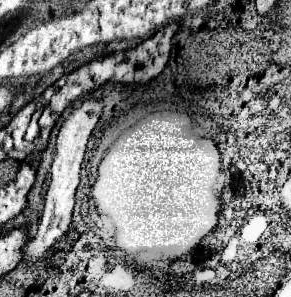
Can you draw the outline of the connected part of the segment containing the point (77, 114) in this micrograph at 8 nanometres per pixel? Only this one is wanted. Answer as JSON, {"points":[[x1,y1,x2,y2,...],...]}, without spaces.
{"points":[[84,100,82,106,72,110,68,120,60,128,60,134,56,140,56,156,52,162,52,180,48,186,42,220,40,220,38,232,22,248,22,254,24,254,22,262,26,264,28,270,46,256,46,252,52,248,52,244,56,244,68,232,68,228,72,224,72,212,74,212,74,204,76,204,76,188,80,184,80,166,84,162,86,142,100,118,100,112,102,112,102,104,98,100]]}

